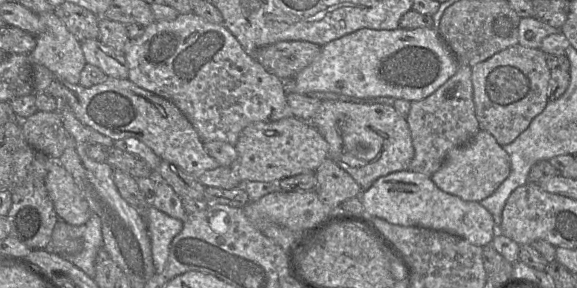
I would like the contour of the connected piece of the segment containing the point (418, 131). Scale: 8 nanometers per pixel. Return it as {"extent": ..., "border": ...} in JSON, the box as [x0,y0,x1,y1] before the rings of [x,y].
{"extent":[406,65,480,177],"border":[[[459,65],[456,73],[435,92],[423,100],[412,101],[406,121],[414,147],[408,170],[431,177],[450,150],[466,144],[480,131],[473,100],[471,67]]]}

